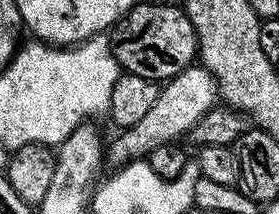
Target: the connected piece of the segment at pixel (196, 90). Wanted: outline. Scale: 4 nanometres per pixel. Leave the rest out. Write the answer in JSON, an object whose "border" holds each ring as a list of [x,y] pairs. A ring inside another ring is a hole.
{"border":[[[196,63],[191,68],[181,71],[176,77],[171,78],[159,90],[159,98],[157,103],[153,103],[153,108],[148,111],[138,123],[133,123],[133,127],[116,132],[115,142],[108,144],[105,149],[105,157],[108,162],[112,161],[112,166],[122,167],[130,163],[130,161],[142,161],[150,158],[153,151],[157,151],[157,147],[169,145],[178,142],[178,137],[183,138],[190,132],[190,129],[213,108],[220,100],[219,89],[215,85],[215,76],[202,64]]]}

